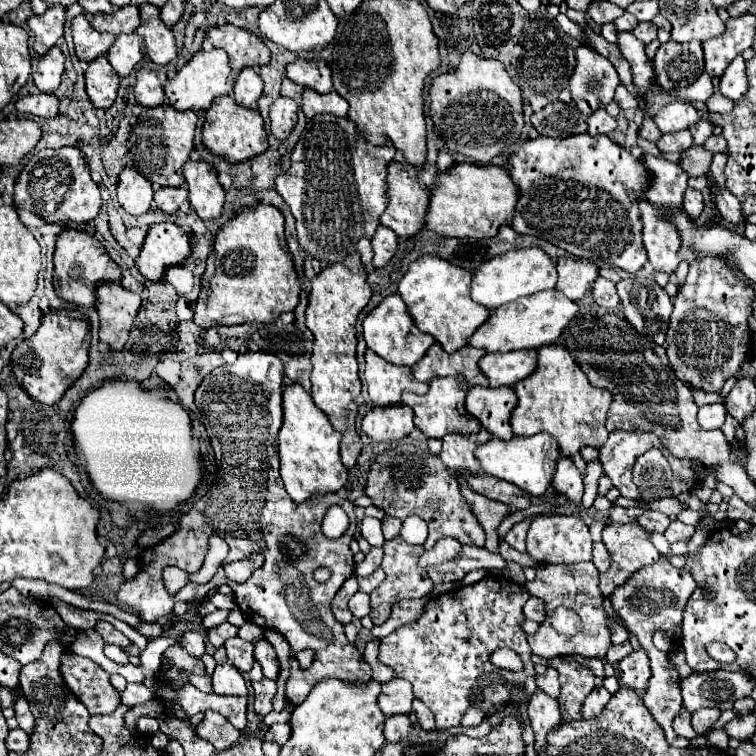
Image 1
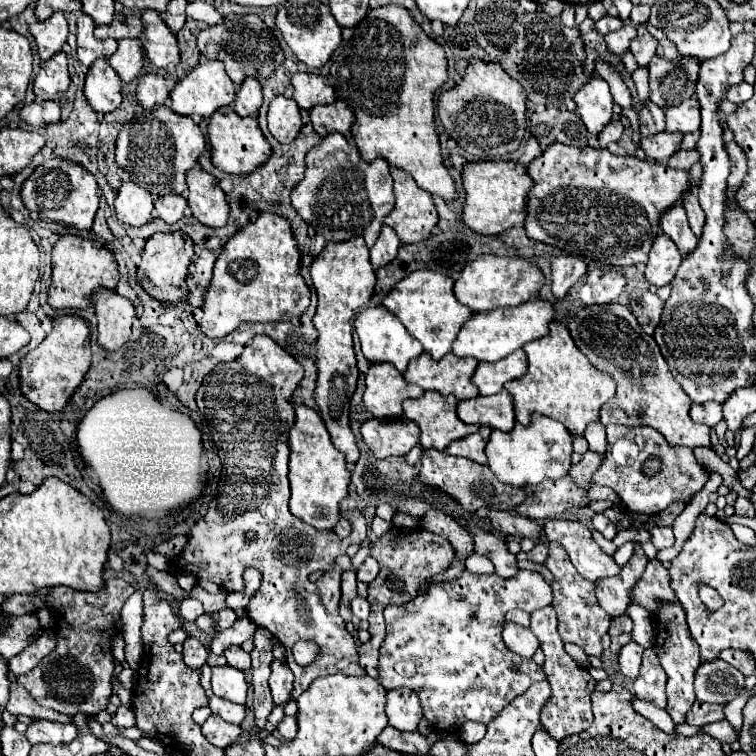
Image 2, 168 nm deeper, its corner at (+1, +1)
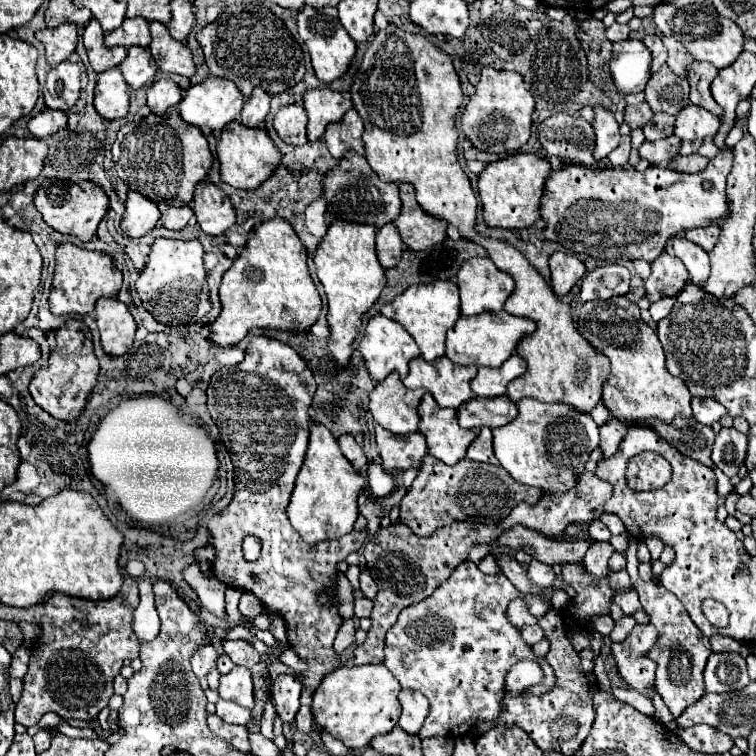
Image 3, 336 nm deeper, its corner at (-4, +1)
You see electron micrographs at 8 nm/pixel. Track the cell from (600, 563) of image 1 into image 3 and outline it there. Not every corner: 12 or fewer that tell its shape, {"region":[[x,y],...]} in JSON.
{"region":[[638,540],[628,574],[658,630],[648,656],[656,686],[678,718],[704,696],[710,640],[676,594],[638,578]]}

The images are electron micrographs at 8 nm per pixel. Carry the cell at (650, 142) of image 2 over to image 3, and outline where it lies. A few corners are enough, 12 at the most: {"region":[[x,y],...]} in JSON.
{"region":[[668,136],[640,146],[640,158],[666,166],[680,150],[680,138]]}

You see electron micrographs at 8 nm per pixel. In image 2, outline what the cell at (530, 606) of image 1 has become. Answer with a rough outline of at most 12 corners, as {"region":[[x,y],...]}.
{"region":[[551,606],[529,630],[545,655],[551,698],[539,722],[561,742],[593,722],[595,680],[563,650]]}

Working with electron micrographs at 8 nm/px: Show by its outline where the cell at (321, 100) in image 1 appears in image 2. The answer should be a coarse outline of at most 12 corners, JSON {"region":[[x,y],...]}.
{"region":[[345,102],[311,110],[321,138],[339,132],[351,140],[355,118]]}

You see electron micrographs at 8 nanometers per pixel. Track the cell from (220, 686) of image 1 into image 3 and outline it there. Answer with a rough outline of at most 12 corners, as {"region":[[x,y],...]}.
{"region":[[250,670],[222,674],[218,694],[254,708]]}

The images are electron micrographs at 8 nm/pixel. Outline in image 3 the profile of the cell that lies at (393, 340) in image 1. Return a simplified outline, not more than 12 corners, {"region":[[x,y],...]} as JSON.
{"region":[[370,316],[358,350],[378,382],[420,350],[398,322]]}

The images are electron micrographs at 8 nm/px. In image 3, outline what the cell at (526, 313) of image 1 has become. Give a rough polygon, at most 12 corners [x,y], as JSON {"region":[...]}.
{"region":[[508,312],[460,318],[446,356],[460,366],[500,366],[534,320]]}

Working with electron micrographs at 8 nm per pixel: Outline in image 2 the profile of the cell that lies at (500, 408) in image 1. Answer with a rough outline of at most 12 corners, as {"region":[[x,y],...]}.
{"region":[[507,390],[459,402],[465,424],[509,432],[515,424]]}

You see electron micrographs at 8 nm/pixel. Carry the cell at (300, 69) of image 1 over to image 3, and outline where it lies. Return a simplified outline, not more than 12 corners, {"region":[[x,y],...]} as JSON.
{"region":[[332,88],[304,92],[308,140],[340,120],[352,100]]}

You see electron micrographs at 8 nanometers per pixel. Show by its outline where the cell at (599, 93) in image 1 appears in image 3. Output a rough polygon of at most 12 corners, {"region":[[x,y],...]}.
{"region":[[594,106],[594,158],[604,160],[620,140],[614,112]]}

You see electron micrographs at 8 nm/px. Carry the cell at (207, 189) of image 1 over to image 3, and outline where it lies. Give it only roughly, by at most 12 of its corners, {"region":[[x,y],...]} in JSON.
{"region":[[208,180],[196,186],[192,210],[200,228],[224,234],[236,222],[230,198]]}

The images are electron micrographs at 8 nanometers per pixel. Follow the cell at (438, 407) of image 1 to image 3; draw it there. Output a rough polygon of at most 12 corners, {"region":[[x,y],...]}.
{"region":[[426,392],[418,406],[428,454],[456,464],[480,434]]}

